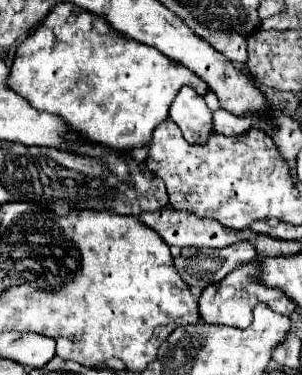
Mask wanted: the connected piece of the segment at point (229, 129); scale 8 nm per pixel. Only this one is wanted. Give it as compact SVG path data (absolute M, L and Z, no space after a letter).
M218 109L212 113L212 123L216 127L216 133L234 137L234 135L242 135L244 131L248 131L252 127L252 119L250 117L234 117L232 113L228 113L226 109Z

